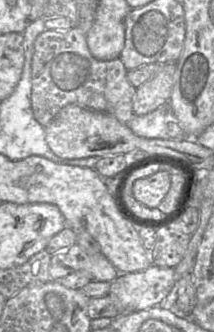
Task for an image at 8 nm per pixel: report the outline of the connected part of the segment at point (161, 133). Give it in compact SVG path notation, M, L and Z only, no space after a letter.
M167 103L148 114L134 115L127 126L139 137L167 139L167 123L171 119L173 117Z

